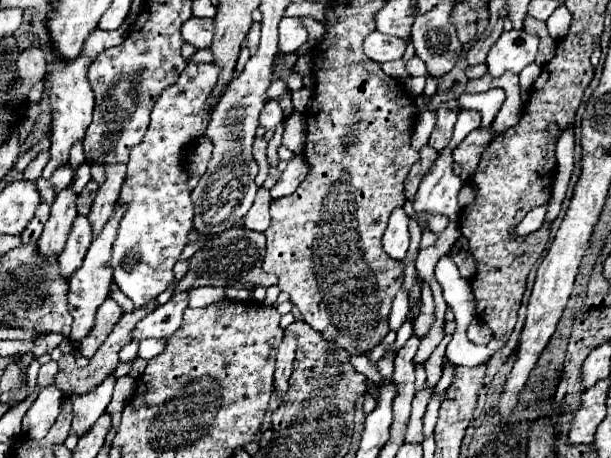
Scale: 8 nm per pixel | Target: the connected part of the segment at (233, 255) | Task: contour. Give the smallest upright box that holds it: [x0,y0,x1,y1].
[174,226,276,294]

